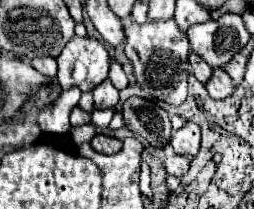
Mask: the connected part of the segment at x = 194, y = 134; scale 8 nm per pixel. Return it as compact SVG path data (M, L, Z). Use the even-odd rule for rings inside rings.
M185 123L179 131L173 131L171 137L171 147L179 155L195 157L199 153L199 143L201 143L201 127L197 123Z

